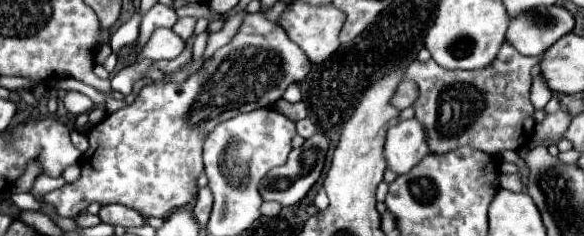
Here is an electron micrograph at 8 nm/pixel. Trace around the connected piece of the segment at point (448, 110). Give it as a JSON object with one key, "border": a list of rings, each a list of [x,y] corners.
{"border":[[[503,43],[493,63],[489,67],[481,67],[479,71],[449,71],[439,67],[433,59],[429,59],[427,63],[421,63],[421,61],[411,63],[407,67],[405,77],[413,79],[421,89],[421,97],[415,101],[413,109],[415,109],[415,117],[419,119],[419,123],[423,125],[427,133],[431,153],[441,155],[457,147],[469,145],[469,147],[481,149],[483,153],[495,155],[505,149],[521,149],[523,145],[527,145],[533,137],[533,127],[535,127],[535,119],[533,119],[535,109],[531,105],[529,93],[531,93],[531,69],[537,63],[539,63],[539,57],[519,55],[519,51],[511,47],[511,43]]]}

